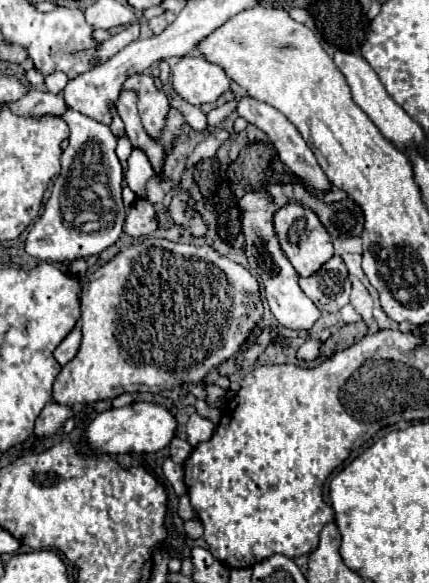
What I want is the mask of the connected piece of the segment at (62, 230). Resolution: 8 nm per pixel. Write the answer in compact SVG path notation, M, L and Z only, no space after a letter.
M75 110L63 112L61 118L69 126L69 146L61 156L61 172L53 194L25 240L25 252L43 262L65 262L101 254L119 238L127 214L121 200L123 168L115 156L117 138L109 126Z

